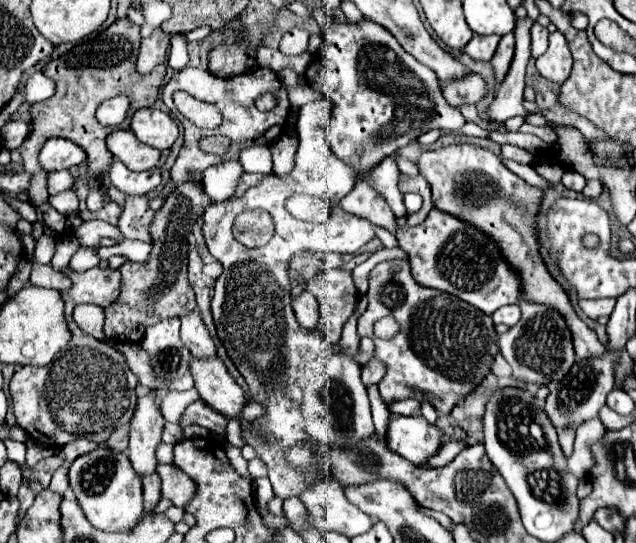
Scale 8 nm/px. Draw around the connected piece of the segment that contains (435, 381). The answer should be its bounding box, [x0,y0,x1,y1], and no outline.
[357,260,499,414]

